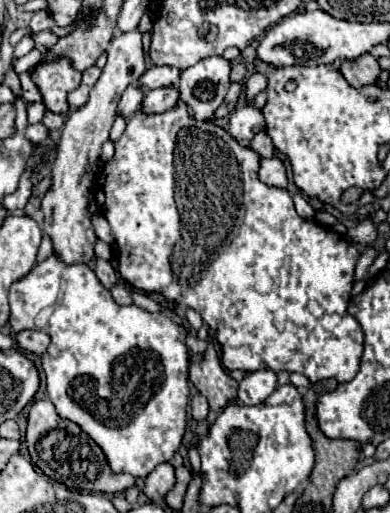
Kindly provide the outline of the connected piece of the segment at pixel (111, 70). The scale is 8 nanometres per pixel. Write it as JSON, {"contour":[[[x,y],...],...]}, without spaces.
{"contour":[[[137,29],[133,33],[115,33],[107,47],[107,63],[101,71],[99,81],[89,93],[89,101],[77,111],[71,111],[69,119],[63,125],[61,141],[51,171],[53,185],[41,201],[41,209],[45,213],[43,231],[53,239],[53,249],[63,261],[89,263],[95,257],[93,245],[97,235],[91,225],[91,215],[87,209],[93,187],[89,173],[101,155],[103,143],[109,139],[111,125],[117,117],[117,101],[121,93],[125,91],[127,85],[135,83],[143,71],[145,71],[145,55],[141,45],[141,33]]]}

